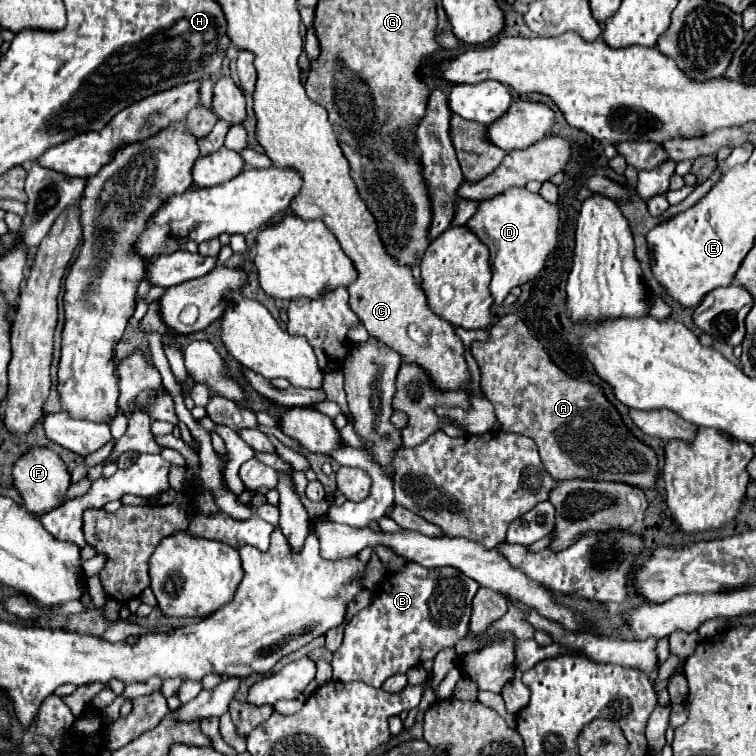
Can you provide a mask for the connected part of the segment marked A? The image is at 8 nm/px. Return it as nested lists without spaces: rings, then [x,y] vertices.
[[[516,314],[502,316],[490,328],[488,342],[472,342],[472,356],[480,364],[482,370],[482,390],[486,398],[492,402],[496,410],[496,418],[502,424],[504,432],[516,432],[530,436],[538,450],[546,472],[556,480],[612,480],[626,482],[644,490],[654,490],[658,478],[658,458],[656,452],[640,442],[630,428],[624,424],[622,416],[614,408],[614,404],[606,398],[604,390],[598,384],[576,380],[560,370],[544,346],[530,334],[526,324]]]

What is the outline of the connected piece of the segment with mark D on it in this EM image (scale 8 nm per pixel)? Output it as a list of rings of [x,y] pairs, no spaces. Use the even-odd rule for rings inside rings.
[[[510,188],[500,196],[484,200],[478,206],[478,212],[466,222],[466,226],[490,250],[490,292],[494,298],[494,306],[500,306],[508,296],[510,288],[534,280],[540,274],[546,258],[556,250],[560,210],[556,204],[544,200],[540,194],[532,194],[526,188]]]

